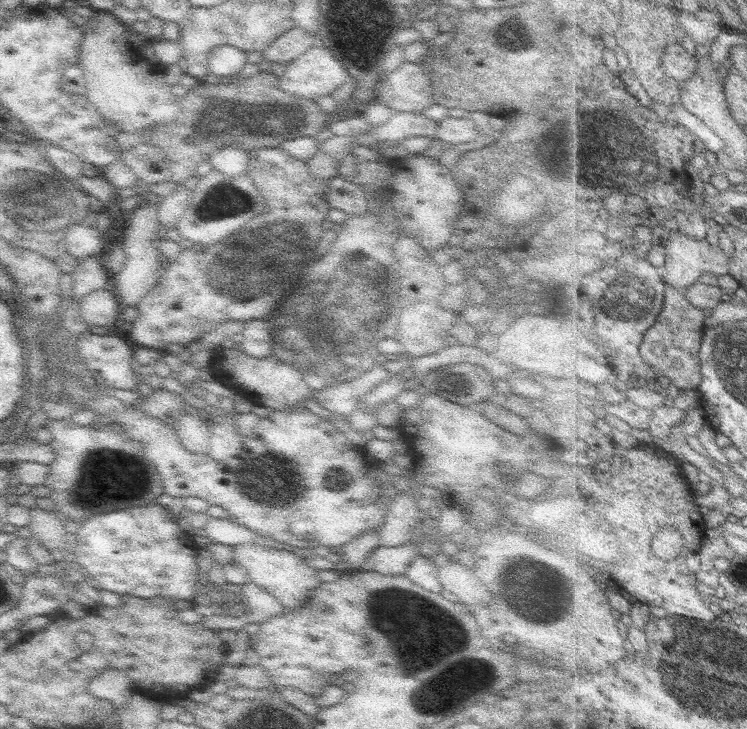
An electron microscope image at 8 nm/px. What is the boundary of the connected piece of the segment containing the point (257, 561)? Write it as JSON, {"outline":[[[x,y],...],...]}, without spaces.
{"outline":[[[244,543],[234,547],[234,554],[235,560],[247,570],[250,581],[272,594],[284,609],[297,610],[303,606],[311,598],[312,591],[322,583],[318,578],[318,570],[309,566],[299,554],[289,548]]]}

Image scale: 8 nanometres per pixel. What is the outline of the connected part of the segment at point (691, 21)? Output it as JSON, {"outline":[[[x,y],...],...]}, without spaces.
{"outline":[[[715,5],[702,7],[693,13],[679,10],[678,21],[696,45],[710,46],[727,29],[724,16]]]}

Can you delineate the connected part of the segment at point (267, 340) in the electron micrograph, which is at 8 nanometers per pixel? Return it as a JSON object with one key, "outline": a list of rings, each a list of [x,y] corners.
{"outline":[[[267,319],[250,320],[235,341],[246,354],[254,358],[266,358],[273,353],[272,325]]]}

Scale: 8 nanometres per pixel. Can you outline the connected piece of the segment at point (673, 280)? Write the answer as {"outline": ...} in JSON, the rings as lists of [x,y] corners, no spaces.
{"outline":[[[669,228],[669,239],[664,244],[666,248],[666,264],[659,274],[668,285],[672,285],[686,294],[688,287],[698,283],[702,276],[715,275],[720,277],[731,272],[731,257],[724,252],[724,248],[710,244],[708,240],[699,241],[679,231],[678,228]]]}

